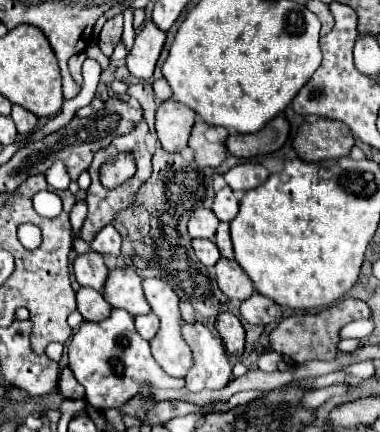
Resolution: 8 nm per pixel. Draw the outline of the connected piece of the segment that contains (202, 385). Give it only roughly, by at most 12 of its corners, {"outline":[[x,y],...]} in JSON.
{"outline":[[201,321],[183,339],[195,365],[187,389],[223,389],[231,363],[219,337]]}

